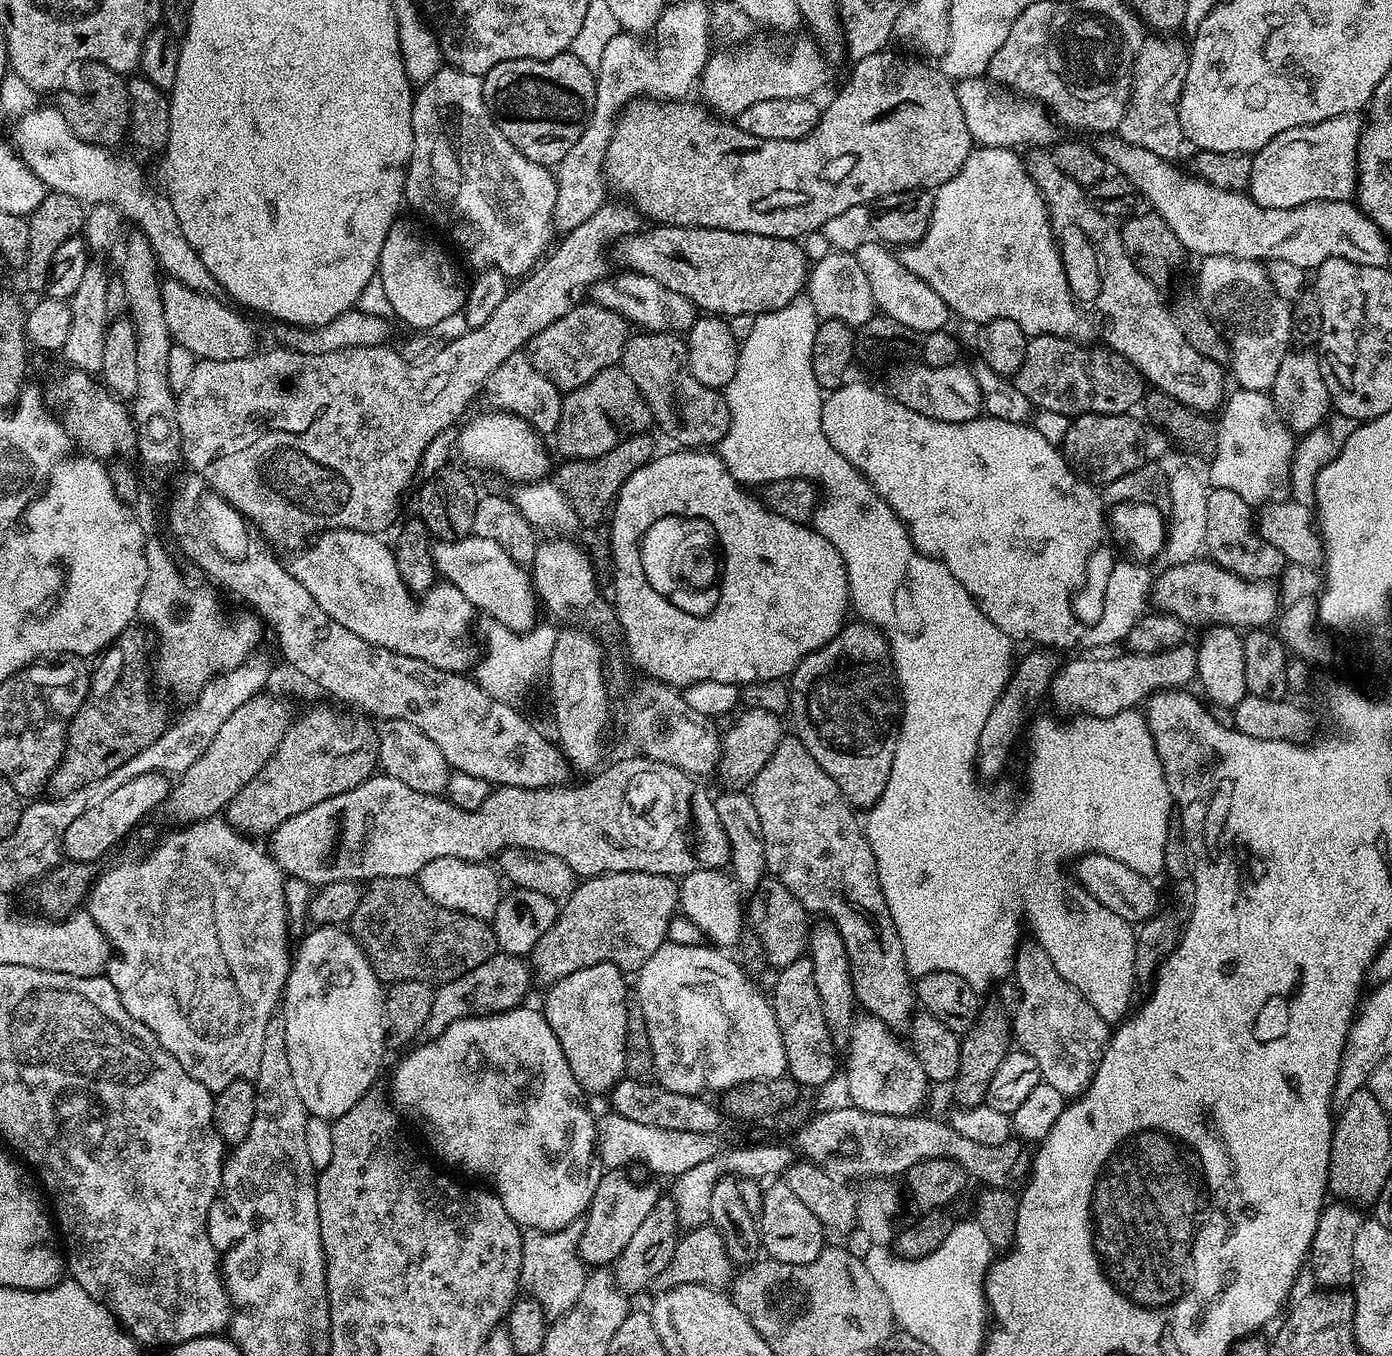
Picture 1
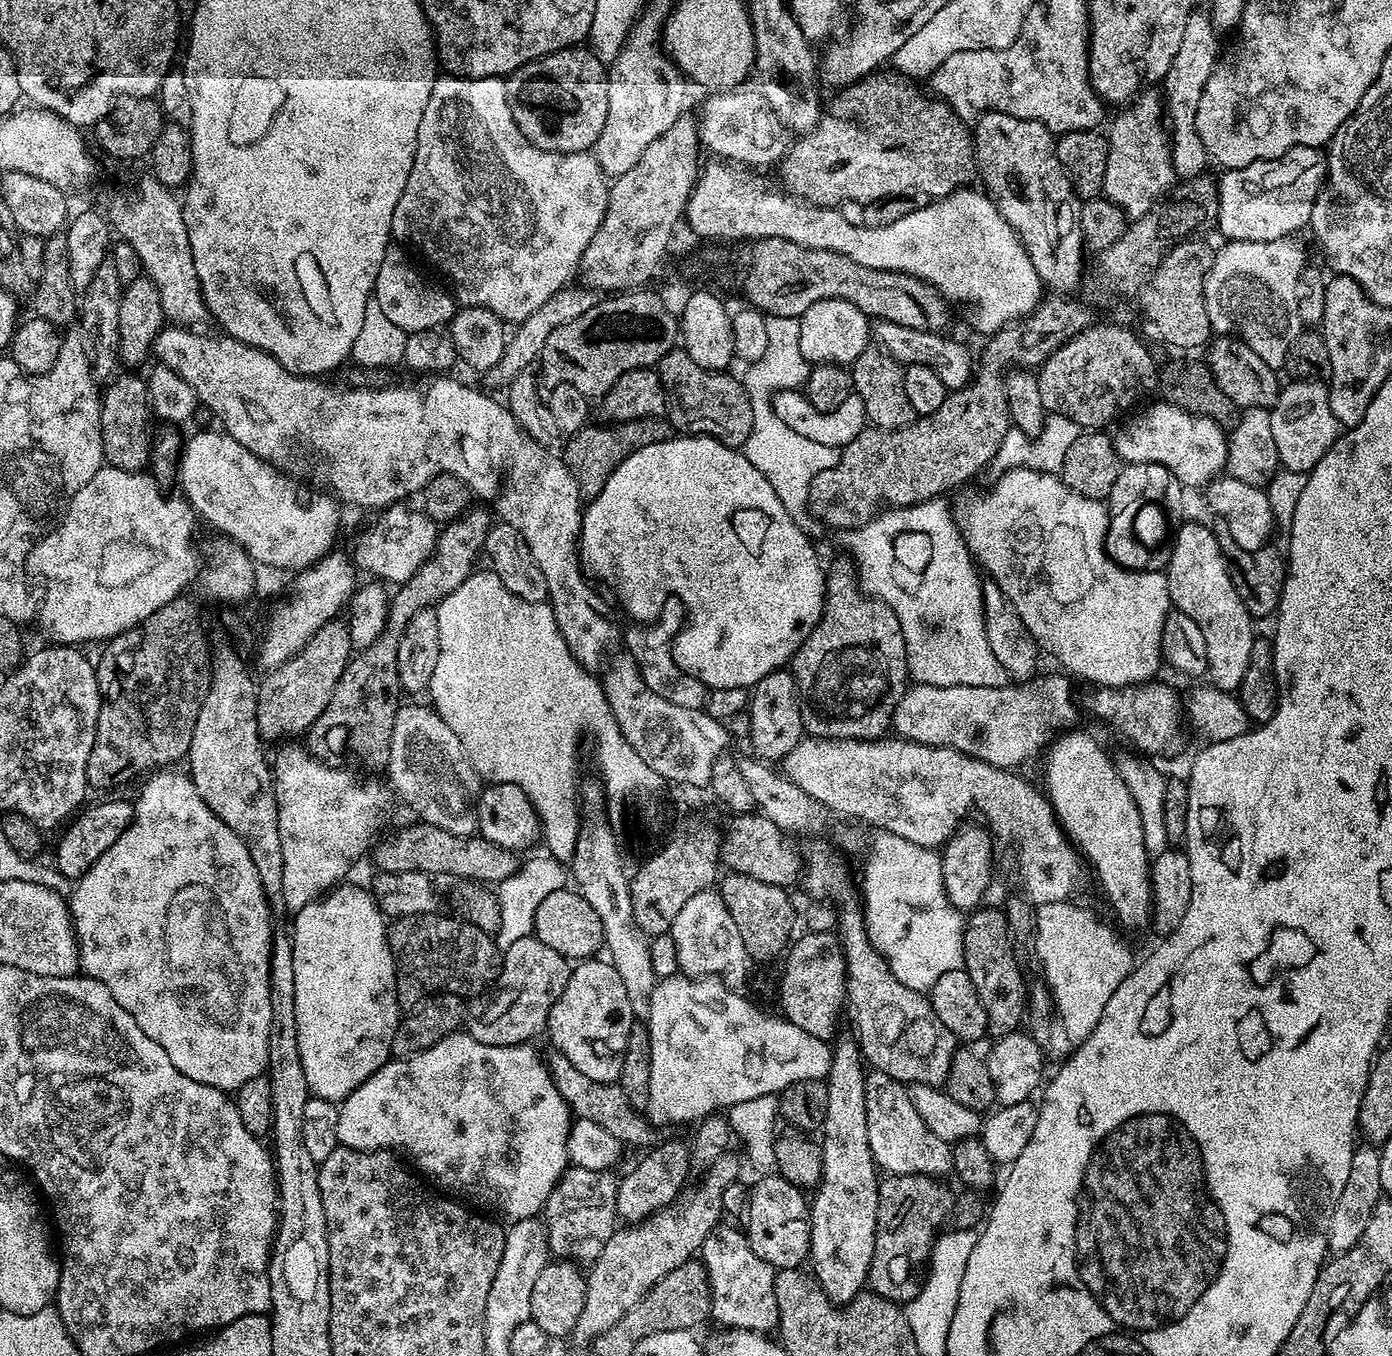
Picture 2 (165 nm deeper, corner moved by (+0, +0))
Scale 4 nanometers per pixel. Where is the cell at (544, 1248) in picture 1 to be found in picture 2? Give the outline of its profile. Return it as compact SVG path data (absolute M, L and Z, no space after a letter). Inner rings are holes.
M575 1166L569 1167L554 1186L550 1198L542 1209L542 1221L548 1231L548 1250L553 1257L561 1261L573 1261L580 1266L591 1265L602 1252L607 1240L618 1229L616 1214L617 1177L611 1171L582 1170Z

